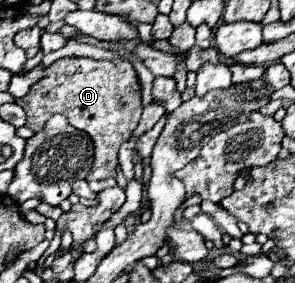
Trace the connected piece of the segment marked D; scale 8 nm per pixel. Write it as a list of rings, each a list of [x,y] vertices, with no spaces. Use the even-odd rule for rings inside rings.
[[[64,57],[46,69],[46,77],[16,103],[26,111],[30,127],[38,133],[54,113],[64,113],[72,127],[86,131],[94,141],[94,163],[86,177],[108,179],[118,175],[118,149],[130,139],[142,113],[141,87],[130,61],[94,61],[84,57]]]

